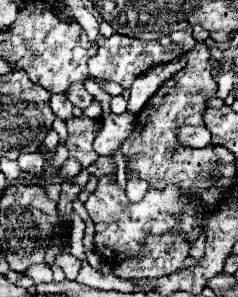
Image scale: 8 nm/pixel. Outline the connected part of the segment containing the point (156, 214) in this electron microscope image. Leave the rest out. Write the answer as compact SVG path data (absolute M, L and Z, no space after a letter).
M102 176L98 180L96 190L86 200L86 210L92 218L92 222L98 226L96 232L96 252L108 262L108 264L120 264L128 256L138 254L138 246L142 242L144 232L164 234L170 230L180 230L188 236L188 242L194 242L200 236L200 226L204 218L204 210L196 208L194 200L188 200L186 196L180 196L176 188L164 188L164 192L152 192L148 190L142 202L130 204L124 190L118 188L114 176Z

